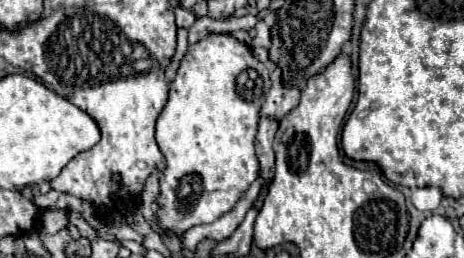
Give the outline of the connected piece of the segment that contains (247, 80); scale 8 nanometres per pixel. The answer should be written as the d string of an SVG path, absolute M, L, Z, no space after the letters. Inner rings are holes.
M209 33L199 43L189 45L185 57L179 63L177 75L175 75L171 87L169 87L169 101L163 107L161 115L157 117L157 129L155 129L157 145L159 145L161 153L165 155L165 163L167 163L167 167L163 171L163 177L161 177L161 195L157 199L159 205L161 205L161 211L157 213L157 217L159 217L159 225L161 225L163 233L177 235L177 233L185 233L187 229L191 229L195 225L217 221L221 215L229 213L235 207L235 203L241 199L241 195L247 191L247 187L257 179L257 175L259 175L259 161L257 161L257 155L255 155L255 133L257 133L259 111L261 111L261 105L265 101L265 75L267 75L265 65L259 59L255 59L255 55L251 53L251 49L245 43L239 43L229 33Z

